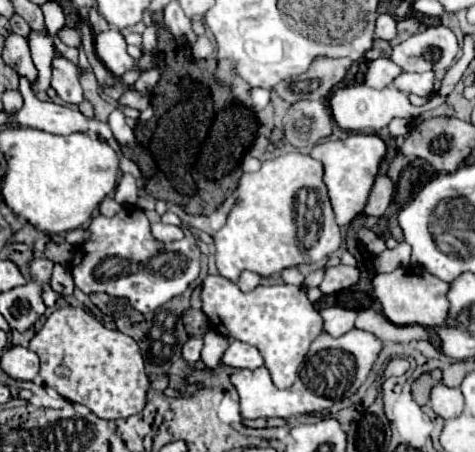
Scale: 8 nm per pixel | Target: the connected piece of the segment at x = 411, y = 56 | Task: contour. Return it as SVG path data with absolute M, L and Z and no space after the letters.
M431 26L397 44L391 60L405 72L447 70L457 54L457 38L445 26Z

